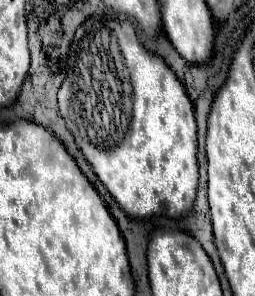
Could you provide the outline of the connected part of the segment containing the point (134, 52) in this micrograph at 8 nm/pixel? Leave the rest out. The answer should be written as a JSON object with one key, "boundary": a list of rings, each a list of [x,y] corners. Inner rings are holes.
{"boundary":[[[98,16],[88,18],[78,32],[74,34],[74,40],[70,44],[70,56],[68,56],[68,74],[66,80],[62,82],[60,90],[58,90],[58,108],[62,118],[68,124],[68,130],[72,132],[80,152],[84,154],[84,158],[88,160],[88,164],[92,166],[94,174],[98,176],[98,180],[106,186],[106,190],[110,192],[110,196],[116,200],[116,204],[120,206],[120,210],[124,214],[128,214],[130,220],[136,218],[150,218],[150,216],[168,216],[168,218],[184,218],[192,212],[194,200],[196,200],[196,188],[198,188],[198,160],[196,160],[196,120],[194,120],[194,108],[190,98],[184,92],[184,86],[180,84],[180,80],[174,76],[174,72],[164,64],[162,58],[158,58],[156,54],[148,52],[130,22],[116,22],[116,20],[102,20]]]}

